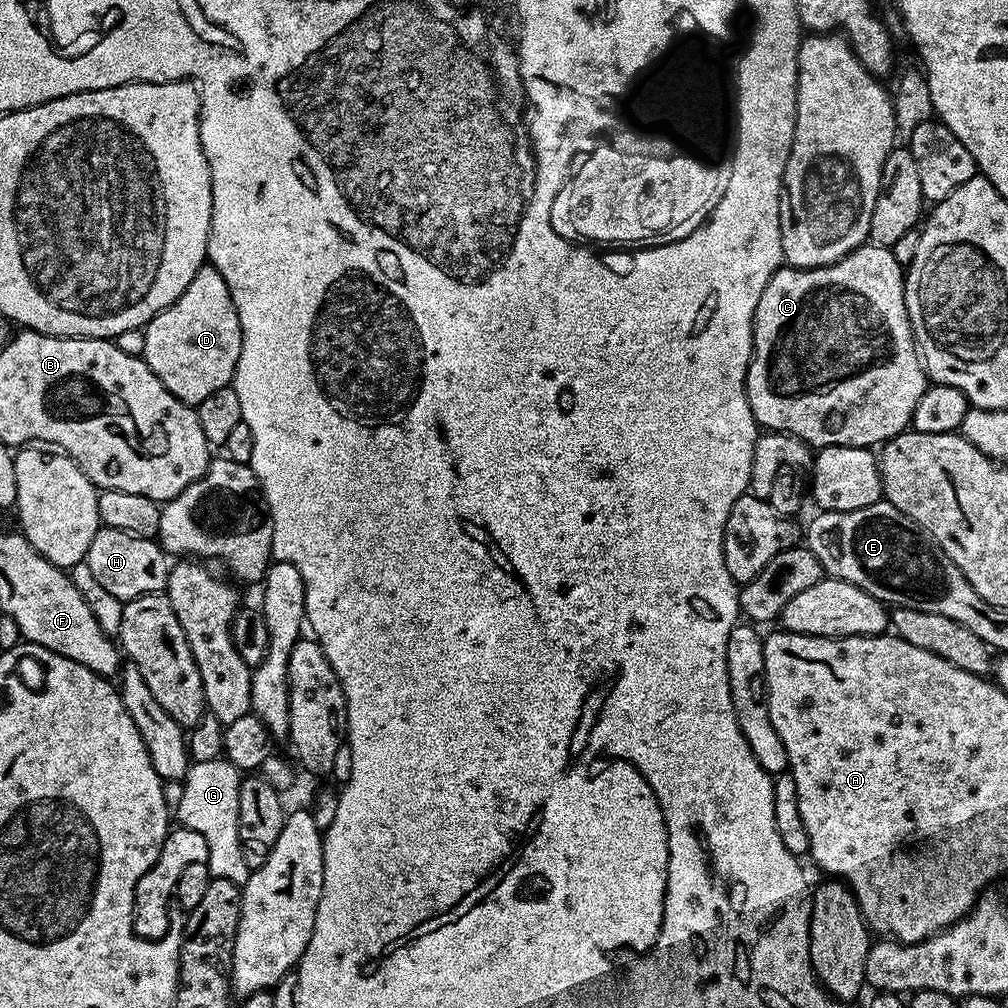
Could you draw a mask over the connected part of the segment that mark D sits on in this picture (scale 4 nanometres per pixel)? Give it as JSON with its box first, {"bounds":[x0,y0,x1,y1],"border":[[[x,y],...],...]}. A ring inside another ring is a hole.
{"bounds":[142,266,242,406],"border":[[[205,266],[194,274],[194,282],[186,286],[186,290],[166,310],[157,315],[144,328],[146,346],[142,359],[150,366],[150,370],[184,404],[193,406],[200,404],[214,390],[222,390],[233,383],[238,366],[238,358],[242,354],[242,326],[238,322],[238,310],[230,298],[230,290],[218,274],[218,270]]]}

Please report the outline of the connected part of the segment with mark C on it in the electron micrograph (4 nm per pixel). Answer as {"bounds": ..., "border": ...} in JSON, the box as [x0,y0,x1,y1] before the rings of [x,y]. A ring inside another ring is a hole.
{"bounds":[744,242,930,450],"border":[[[871,242],[846,253],[842,259],[829,264],[827,268],[782,266],[772,275],[770,282],[766,282],[766,290],[762,290],[762,298],[758,298],[758,310],[754,310],[752,361],[748,364],[748,373],[744,383],[750,410],[761,429],[796,436],[813,449],[819,450],[830,446],[872,448],[894,438],[911,425],[914,406],[918,406],[918,398],[922,398],[924,389],[929,387],[930,381],[924,371],[924,361],[920,355],[920,349],[916,347],[916,339],[906,310],[905,275],[905,269],[898,262],[898,258],[894,258],[891,248],[883,248]]]}

